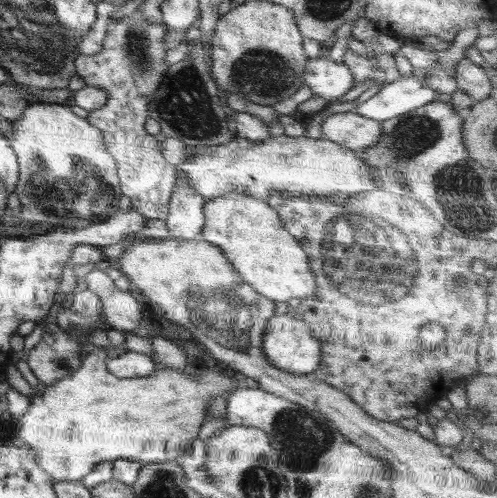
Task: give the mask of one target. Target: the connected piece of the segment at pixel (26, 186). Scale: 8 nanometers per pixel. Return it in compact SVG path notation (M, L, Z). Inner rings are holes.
M32 102L24 109L20 119L12 123L12 126L14 128L8 142L20 167L15 192L21 204L21 212L26 212L26 214L20 214L20 218L32 224L46 222L52 226L62 226L64 229L82 229L108 220L119 210L118 200L122 192L117 174L118 169L111 155L106 151L106 142L102 138L102 132L92 126L86 118L72 113L70 105Z

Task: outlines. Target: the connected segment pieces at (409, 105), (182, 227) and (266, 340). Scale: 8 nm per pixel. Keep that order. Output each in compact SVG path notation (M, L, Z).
M415 72L412 76L400 76L392 84L385 84L378 94L355 106L353 111L381 123L420 108L436 97L437 93L423 85L419 73Z
M177 172L165 224L171 238L194 239L204 228L204 198Z
M288 314L272 315L266 323L266 329L262 334L262 352L282 372L290 374L308 374L318 368L322 356L320 342L310 334L309 326L299 319Z

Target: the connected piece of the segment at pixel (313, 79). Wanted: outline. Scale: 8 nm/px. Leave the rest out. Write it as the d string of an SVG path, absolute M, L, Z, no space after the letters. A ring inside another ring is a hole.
M325 55L307 60L303 85L328 104L337 102L355 87L354 76L346 63L333 62Z

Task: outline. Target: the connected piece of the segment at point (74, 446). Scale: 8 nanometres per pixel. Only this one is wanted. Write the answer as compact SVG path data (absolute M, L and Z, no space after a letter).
M88 351L76 372L49 385L41 385L32 396L26 413L15 420L15 436L38 456L38 466L55 482L81 481L104 461L126 458L147 465L170 459L174 461L177 456L184 456L187 448L198 438L210 399L216 395L230 396L238 387L234 380L220 374L216 368L196 376L162 368L146 377L118 378L108 371L106 361L106 351Z

